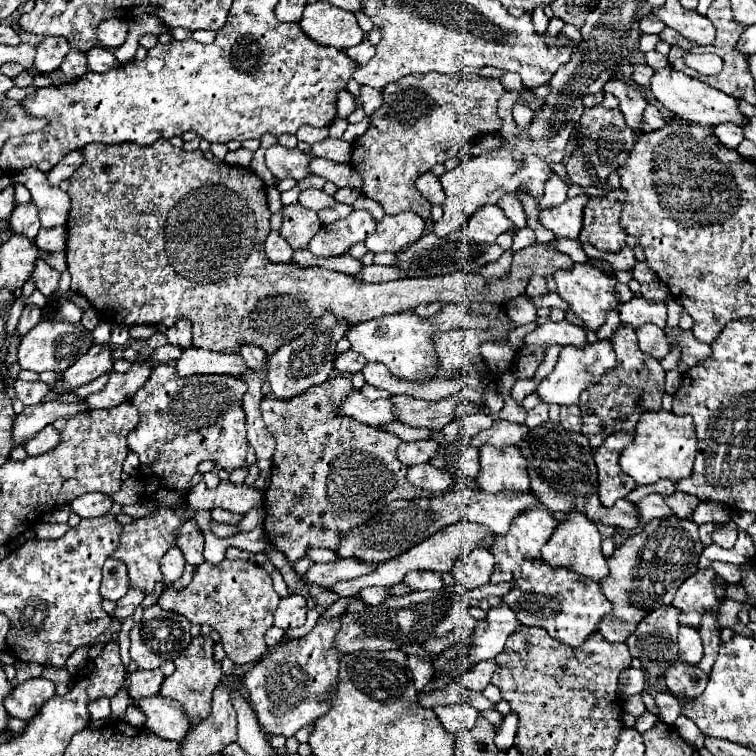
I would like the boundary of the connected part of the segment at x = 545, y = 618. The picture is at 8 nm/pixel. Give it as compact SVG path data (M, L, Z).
M527 560L521 576L515 580L515 588L505 594L503 600L507 600L521 624L547 628L553 638L569 646L583 644L585 638L597 630L599 622L613 612L613 604L603 598L599 584L575 576L571 570L551 568L543 560Z

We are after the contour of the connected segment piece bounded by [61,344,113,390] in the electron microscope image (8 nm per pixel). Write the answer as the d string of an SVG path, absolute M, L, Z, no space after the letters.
M91 346L75 364L71 364L67 368L67 372L63 372L61 380L65 386L69 386L71 390L95 380L97 376L101 376L103 372L111 372L113 368L113 358L111 352L105 346Z

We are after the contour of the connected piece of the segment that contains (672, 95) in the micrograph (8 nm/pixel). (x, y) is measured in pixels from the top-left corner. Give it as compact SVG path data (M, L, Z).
M667 66L667 68L661 68L653 74L651 78L651 86L649 86L653 98L657 102L661 102L669 112L677 114L679 118L687 120L689 124L697 124L697 126L717 126L717 124L725 124L725 122L731 122L731 124L743 124L743 120L747 120L739 108L737 108L737 100L727 96L725 92L719 92L711 86L707 86L705 82L701 82L699 78L689 78L685 76L683 72Z

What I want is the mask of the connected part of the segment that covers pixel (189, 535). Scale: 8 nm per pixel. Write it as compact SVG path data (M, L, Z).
M189 520L181 526L175 542L181 548L181 552L189 564L199 566L203 562L203 536L199 534L197 524L193 520Z

